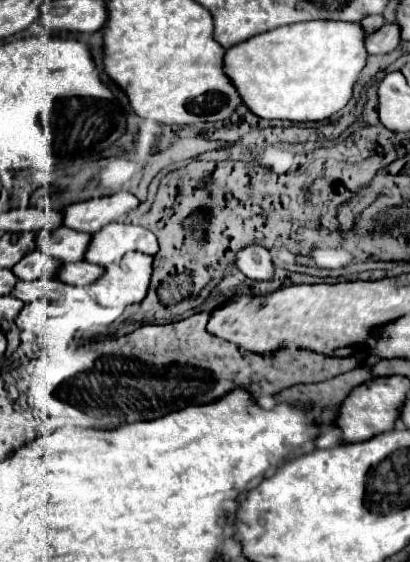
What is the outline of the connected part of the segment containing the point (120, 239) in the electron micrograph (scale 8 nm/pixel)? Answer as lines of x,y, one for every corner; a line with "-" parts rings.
111,223
109,227
103,227
101,231
97,231
97,235
93,235
93,243
85,253
85,259
89,263
107,267
109,263
121,259
127,251
141,251
153,257
159,251
157,237
145,227

